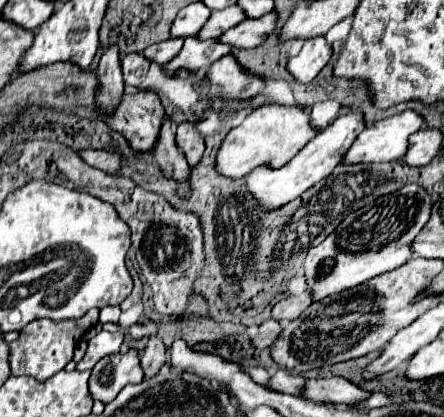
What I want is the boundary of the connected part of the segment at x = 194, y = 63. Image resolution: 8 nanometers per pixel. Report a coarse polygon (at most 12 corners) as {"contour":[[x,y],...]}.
{"contour":[[187,37],[181,53],[161,69],[207,71],[231,51],[215,39]]}

